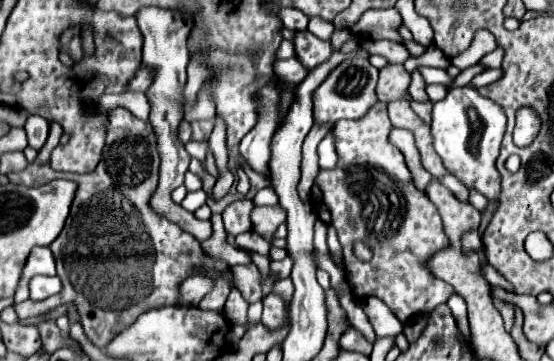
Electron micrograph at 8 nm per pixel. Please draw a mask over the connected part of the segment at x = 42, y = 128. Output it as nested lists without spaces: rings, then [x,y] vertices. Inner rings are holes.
[[[30,115],[26,125],[24,125],[26,133],[28,133],[28,145],[34,147],[36,151],[42,149],[42,145],[46,143],[46,137],[48,137],[48,129],[50,129],[50,123],[40,117],[40,115]]]

